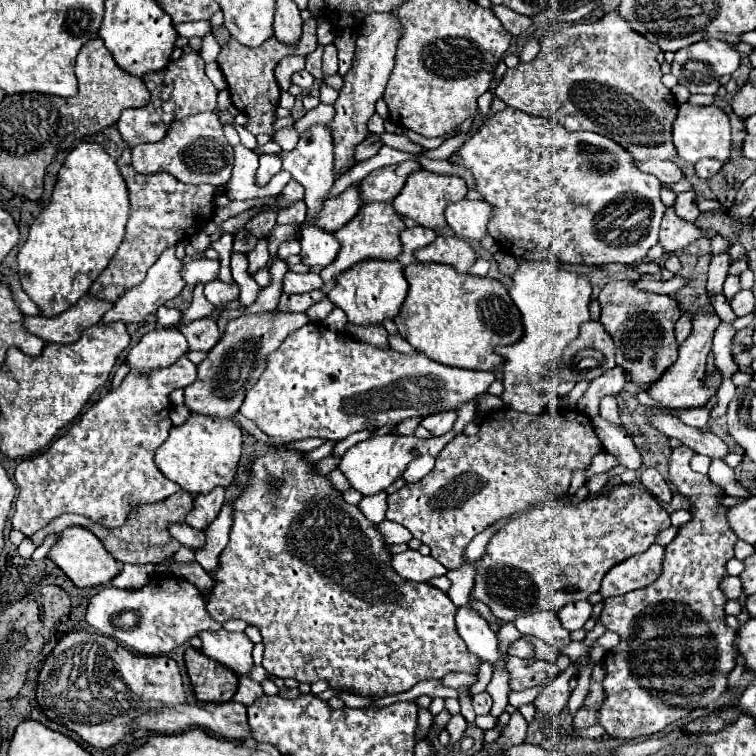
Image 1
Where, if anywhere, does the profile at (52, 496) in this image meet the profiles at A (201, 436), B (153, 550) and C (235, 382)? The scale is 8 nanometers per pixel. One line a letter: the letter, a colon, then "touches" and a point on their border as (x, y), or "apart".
A: touches (160, 445)
B: touches (126, 516)
C: touches (195, 379)

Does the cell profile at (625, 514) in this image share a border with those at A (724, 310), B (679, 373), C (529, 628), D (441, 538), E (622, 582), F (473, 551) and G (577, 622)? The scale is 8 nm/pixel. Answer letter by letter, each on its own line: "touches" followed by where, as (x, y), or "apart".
A: apart
B: apart
C: touches (536, 611)
D: touches (533, 506)
E: touches (620, 562)
F: touches (486, 546)
G: touches (571, 603)

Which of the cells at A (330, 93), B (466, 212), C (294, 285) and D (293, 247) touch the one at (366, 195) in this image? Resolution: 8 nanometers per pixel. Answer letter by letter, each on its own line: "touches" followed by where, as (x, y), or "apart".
A: apart
B: apart
C: apart
D: apart

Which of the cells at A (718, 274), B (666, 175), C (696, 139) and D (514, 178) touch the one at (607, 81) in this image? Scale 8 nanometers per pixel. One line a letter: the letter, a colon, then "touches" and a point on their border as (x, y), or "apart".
A: apart
B: touches (655, 157)
C: touches (671, 132)
D: touches (574, 130)

